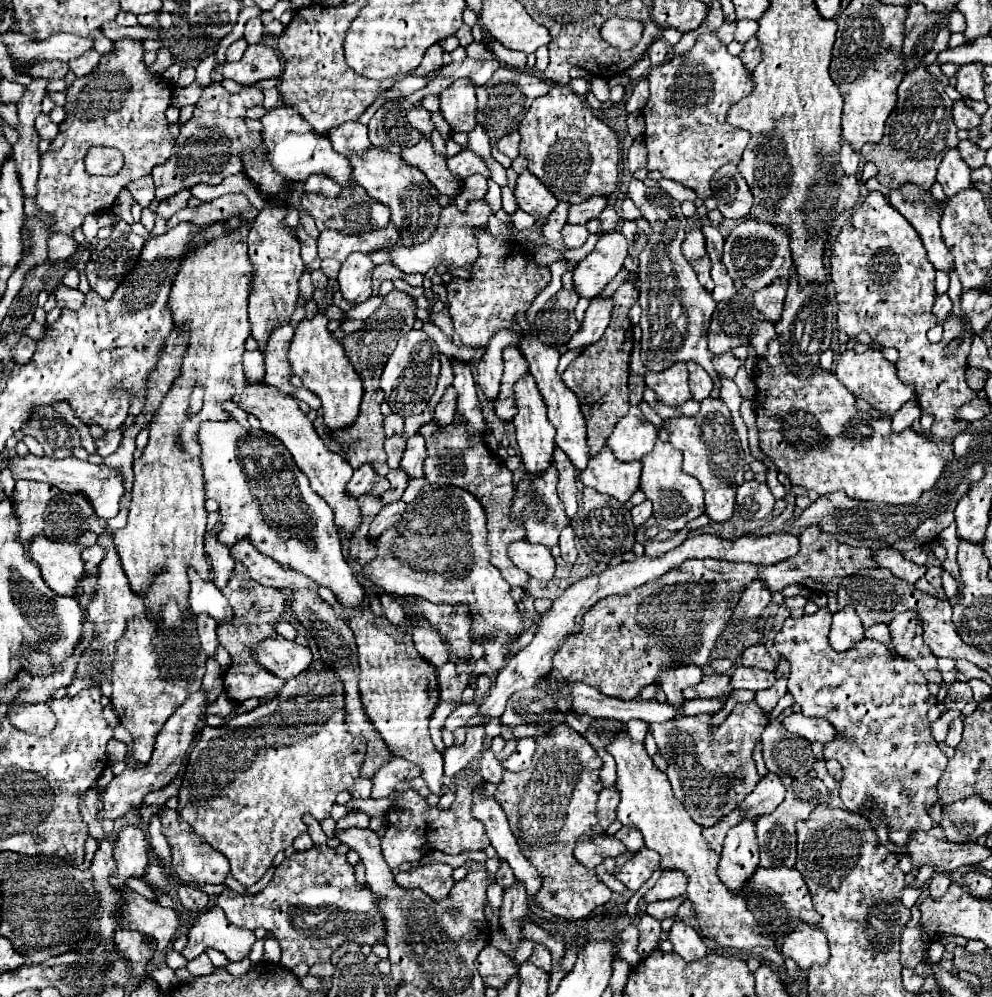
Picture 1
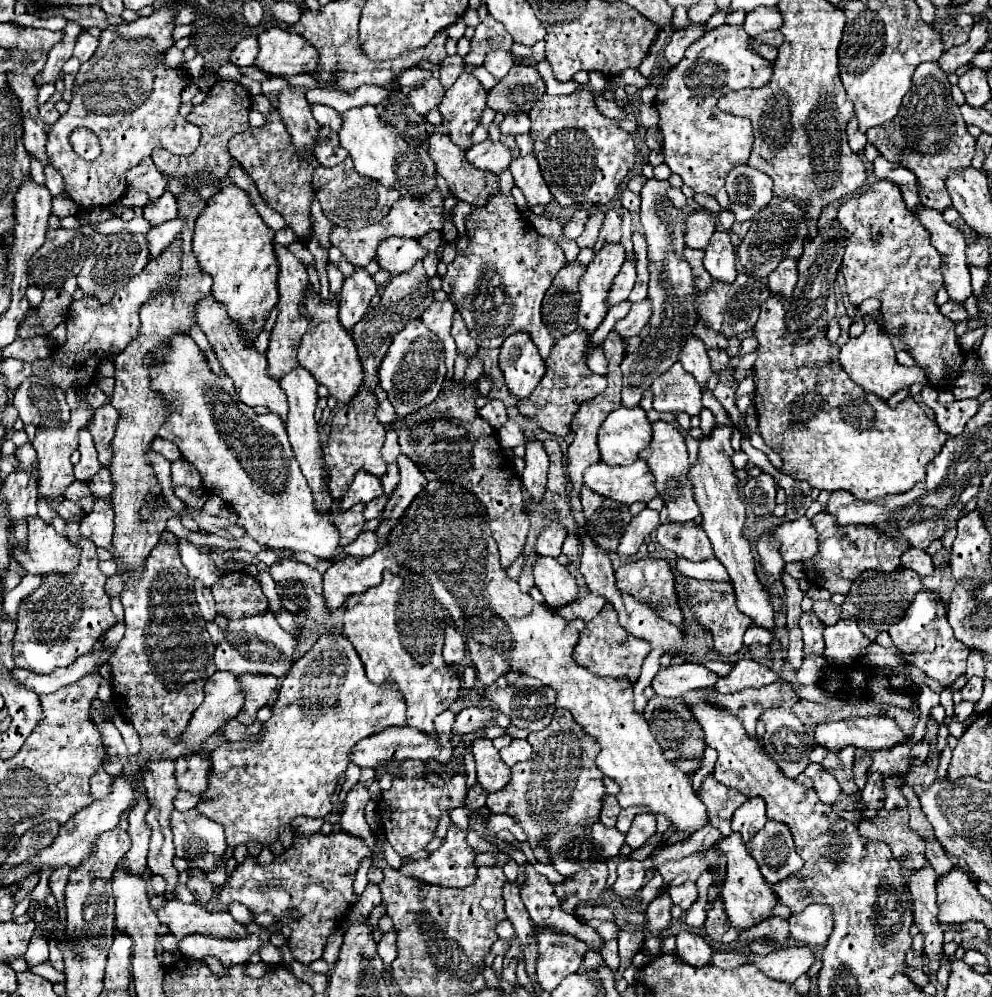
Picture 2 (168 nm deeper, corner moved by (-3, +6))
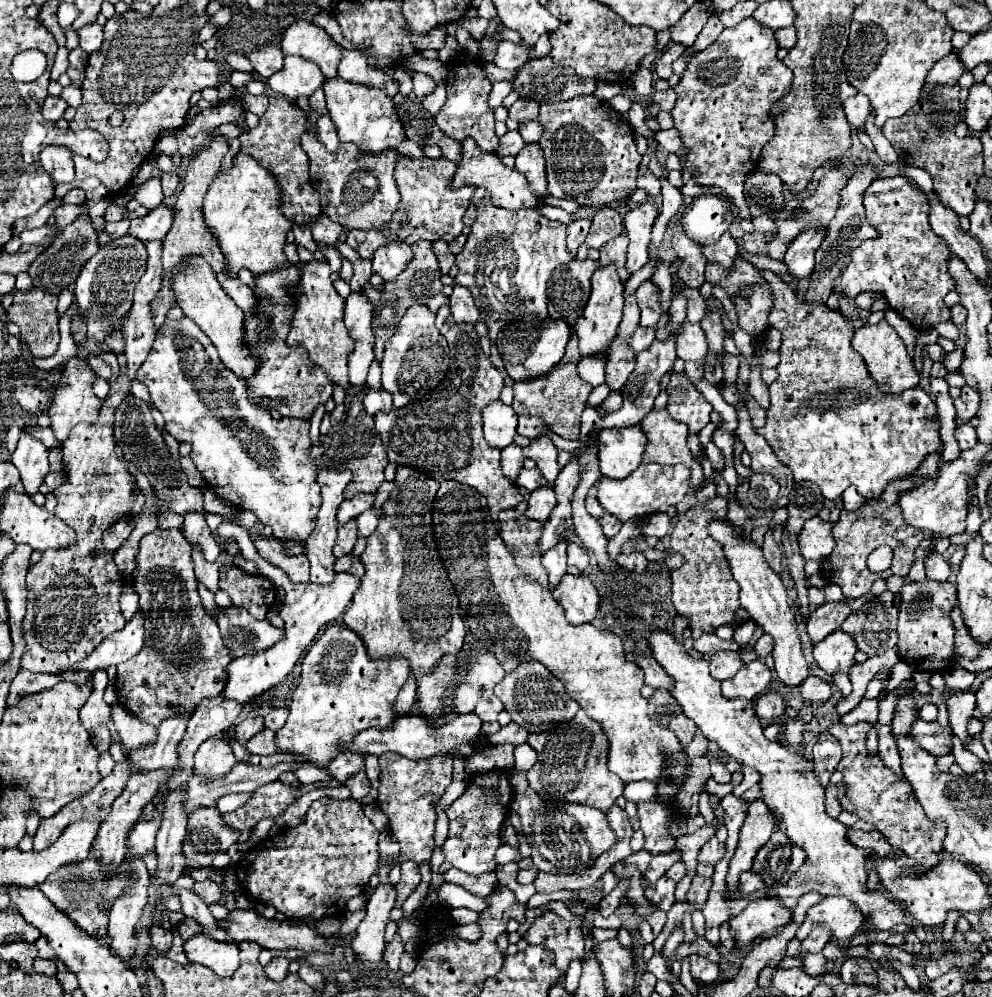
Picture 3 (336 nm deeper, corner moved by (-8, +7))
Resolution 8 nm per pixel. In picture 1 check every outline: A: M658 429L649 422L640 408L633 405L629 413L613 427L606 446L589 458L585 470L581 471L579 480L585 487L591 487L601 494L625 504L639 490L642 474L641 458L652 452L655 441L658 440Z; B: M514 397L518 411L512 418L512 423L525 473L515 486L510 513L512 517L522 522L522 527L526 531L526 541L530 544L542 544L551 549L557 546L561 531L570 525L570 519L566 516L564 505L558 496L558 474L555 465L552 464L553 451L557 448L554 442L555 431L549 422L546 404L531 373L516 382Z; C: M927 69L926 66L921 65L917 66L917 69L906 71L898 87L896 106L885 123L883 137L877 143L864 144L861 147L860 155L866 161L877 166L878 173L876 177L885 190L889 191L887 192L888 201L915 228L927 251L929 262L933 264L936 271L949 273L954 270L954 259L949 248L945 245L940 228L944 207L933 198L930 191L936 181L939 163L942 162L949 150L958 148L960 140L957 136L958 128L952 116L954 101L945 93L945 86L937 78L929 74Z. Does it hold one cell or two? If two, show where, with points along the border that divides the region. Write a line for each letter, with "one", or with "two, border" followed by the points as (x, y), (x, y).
A: two, border (606, 445), (609, 451), (620, 461), (639, 461)
B: two, border (551, 462), (544, 471), (537, 475), (532, 476), (528, 472), (525, 473)
C: two, border (888, 190), (896, 189), (906, 182), (911, 182), (921, 189), (929, 191)

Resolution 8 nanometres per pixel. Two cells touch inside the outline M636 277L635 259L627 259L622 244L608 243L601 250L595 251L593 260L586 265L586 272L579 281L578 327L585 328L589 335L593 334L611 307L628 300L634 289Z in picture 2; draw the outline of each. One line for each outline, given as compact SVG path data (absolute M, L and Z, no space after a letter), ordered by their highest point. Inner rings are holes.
M608 243L595 251L593 260L586 265L586 272L578 286L580 304L577 319L578 327L585 328L589 335L594 333L608 313L605 297L626 260L622 244Z
M627 259L612 281L612 287L608 289L607 297L605 297L607 308L610 309L628 300L634 289L636 277L635 259Z

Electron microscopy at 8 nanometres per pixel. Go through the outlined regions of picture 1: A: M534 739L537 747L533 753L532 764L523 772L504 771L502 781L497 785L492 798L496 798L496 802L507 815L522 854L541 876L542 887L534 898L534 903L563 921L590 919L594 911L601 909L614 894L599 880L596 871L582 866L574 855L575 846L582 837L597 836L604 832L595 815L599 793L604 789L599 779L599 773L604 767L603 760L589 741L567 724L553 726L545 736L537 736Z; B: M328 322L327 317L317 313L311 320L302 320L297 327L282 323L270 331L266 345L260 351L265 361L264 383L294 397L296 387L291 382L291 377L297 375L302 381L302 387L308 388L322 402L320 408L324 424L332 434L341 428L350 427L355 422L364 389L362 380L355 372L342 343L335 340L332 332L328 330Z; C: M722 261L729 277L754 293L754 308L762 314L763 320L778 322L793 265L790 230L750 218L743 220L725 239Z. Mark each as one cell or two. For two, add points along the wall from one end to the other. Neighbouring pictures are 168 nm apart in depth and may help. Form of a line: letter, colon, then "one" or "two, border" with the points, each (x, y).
A: one
B: two, border (295, 327), (287, 352), (287, 358), (294, 374)
C: two, border (787, 279), (785, 277), (777, 277), (763, 288), (753, 292)

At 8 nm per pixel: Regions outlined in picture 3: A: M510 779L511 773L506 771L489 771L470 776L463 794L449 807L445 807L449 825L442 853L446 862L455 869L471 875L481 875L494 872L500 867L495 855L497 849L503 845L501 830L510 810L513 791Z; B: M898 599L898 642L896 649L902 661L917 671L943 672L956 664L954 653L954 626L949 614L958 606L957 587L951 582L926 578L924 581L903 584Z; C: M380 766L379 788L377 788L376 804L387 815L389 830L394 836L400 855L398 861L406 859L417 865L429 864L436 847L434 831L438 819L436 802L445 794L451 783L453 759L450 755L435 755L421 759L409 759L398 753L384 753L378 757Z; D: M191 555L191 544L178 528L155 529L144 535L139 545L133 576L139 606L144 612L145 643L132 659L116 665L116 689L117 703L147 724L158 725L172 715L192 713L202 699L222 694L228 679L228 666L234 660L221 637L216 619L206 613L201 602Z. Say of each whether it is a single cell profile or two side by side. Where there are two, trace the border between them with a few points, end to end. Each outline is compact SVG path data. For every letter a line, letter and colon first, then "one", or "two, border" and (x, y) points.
A: one
B: one
C: one
D: one

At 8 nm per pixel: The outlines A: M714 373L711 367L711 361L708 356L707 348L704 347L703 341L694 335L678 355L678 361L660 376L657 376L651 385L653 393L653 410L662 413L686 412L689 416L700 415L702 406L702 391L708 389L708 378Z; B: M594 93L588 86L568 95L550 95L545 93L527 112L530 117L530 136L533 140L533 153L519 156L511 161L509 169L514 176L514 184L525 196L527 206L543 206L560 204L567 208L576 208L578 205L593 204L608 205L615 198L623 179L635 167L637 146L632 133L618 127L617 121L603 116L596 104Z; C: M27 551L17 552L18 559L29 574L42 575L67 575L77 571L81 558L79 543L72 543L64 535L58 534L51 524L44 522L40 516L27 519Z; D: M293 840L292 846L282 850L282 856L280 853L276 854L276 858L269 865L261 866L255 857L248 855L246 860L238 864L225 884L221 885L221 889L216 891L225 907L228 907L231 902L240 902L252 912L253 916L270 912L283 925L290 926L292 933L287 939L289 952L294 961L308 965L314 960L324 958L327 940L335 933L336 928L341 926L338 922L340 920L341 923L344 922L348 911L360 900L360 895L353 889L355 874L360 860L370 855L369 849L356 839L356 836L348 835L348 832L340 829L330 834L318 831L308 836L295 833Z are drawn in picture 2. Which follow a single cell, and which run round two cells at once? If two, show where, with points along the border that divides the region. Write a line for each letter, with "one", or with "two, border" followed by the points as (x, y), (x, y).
A: two, border (678, 361), (690, 375), (703, 390)
B: two, border (533, 153), (545, 184), (553, 196), (554, 203)
C: one
D: one

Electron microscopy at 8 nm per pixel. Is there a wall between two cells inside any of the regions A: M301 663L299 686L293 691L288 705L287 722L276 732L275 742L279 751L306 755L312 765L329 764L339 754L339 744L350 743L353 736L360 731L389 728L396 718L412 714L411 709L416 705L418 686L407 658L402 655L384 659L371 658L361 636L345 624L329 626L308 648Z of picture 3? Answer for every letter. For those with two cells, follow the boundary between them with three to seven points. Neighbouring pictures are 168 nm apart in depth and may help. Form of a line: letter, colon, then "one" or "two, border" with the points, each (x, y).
A: two, border (411, 672), (397, 692), (392, 705), (392, 713), (396, 717)

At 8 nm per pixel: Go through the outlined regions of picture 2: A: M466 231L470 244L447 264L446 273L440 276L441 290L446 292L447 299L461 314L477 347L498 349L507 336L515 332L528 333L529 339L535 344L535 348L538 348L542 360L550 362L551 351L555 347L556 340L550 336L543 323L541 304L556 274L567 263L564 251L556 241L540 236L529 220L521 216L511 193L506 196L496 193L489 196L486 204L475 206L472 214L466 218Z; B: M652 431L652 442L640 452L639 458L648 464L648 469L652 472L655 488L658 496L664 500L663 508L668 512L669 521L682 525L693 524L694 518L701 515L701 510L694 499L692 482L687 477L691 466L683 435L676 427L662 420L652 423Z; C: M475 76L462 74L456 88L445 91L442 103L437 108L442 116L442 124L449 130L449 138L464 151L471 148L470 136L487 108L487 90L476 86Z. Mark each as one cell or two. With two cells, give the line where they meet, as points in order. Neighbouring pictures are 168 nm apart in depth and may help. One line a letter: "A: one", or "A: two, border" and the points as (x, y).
A: one
B: one
C: one

